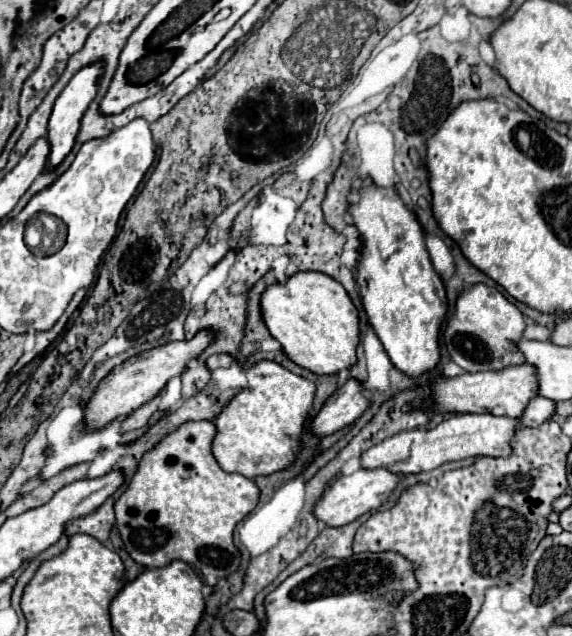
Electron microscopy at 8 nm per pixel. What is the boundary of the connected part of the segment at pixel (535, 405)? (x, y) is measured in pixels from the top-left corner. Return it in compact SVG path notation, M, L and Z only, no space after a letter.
M535 396L529 406L525 408L523 416L521 416L521 424L523 426L541 426L543 422L551 420L555 414L555 402L543 396Z

